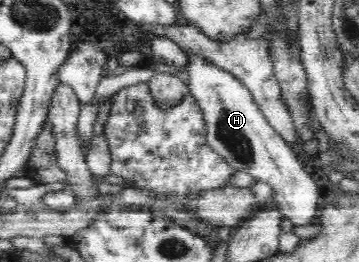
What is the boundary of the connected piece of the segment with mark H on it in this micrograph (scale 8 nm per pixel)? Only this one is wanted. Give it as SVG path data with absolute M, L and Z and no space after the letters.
M196 56L189 57L189 65L184 70L189 75L189 94L194 96L205 119L207 144L236 170L250 173L270 185L275 191L273 201L293 223L295 232L309 229L317 217L323 187L298 161L291 144L270 125L250 91L231 73Z

